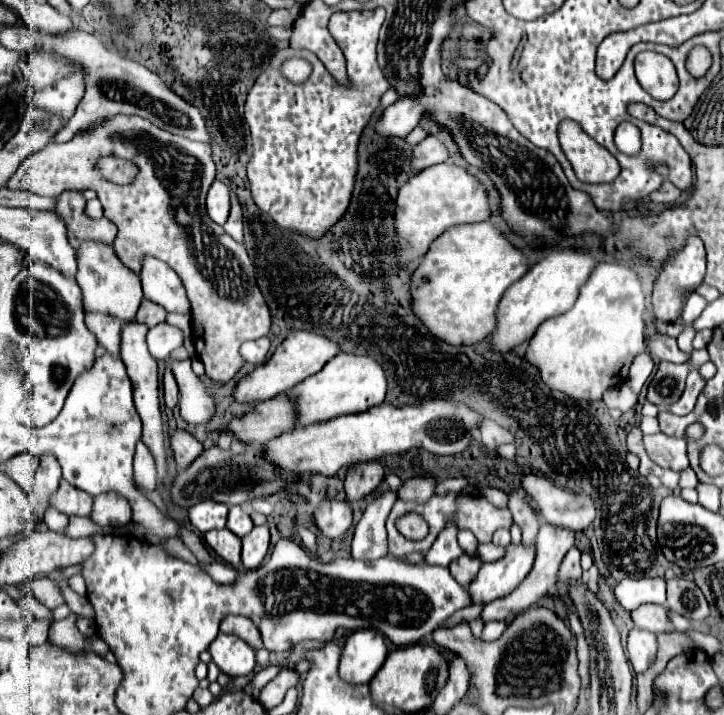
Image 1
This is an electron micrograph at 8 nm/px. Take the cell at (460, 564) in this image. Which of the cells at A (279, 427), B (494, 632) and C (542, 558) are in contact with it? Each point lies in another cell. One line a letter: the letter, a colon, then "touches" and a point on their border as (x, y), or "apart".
A: apart
B: apart
C: apart

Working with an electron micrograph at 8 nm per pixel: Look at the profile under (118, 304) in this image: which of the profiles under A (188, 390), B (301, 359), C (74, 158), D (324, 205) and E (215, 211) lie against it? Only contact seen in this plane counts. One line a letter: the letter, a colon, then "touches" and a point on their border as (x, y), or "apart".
A: apart
B: apart
C: touches (122, 261)
D: apart
E: apart

